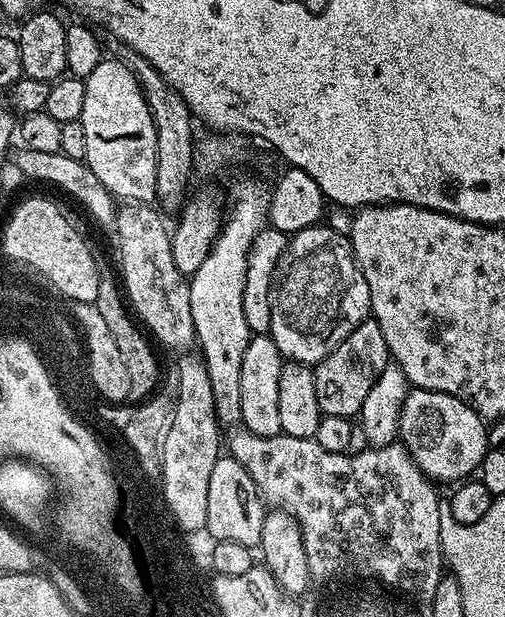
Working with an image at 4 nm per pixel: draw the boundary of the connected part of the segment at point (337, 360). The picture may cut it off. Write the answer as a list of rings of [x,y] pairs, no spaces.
[[[371,319],[363,321],[326,359],[314,366],[314,387],[318,391],[318,407],[323,415],[342,415],[355,418],[359,414],[362,403],[366,403],[366,395],[370,395],[370,387],[378,379],[382,370],[390,364],[386,339],[382,335],[382,327]]]

